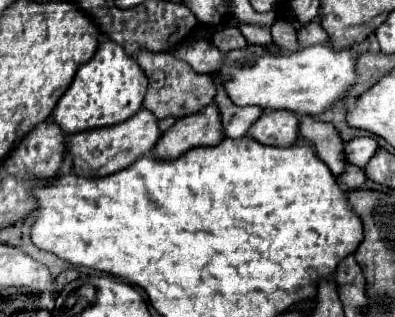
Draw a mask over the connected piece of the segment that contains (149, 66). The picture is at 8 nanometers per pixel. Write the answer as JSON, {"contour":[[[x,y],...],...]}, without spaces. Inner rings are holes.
{"contour":[[[140,50],[140,54],[136,56],[138,64],[142,66],[142,70],[146,72],[146,76],[152,76],[154,70],[162,70],[166,74],[164,86],[162,88],[148,88],[148,94],[144,98],[144,108],[152,110],[156,118],[166,118],[166,116],[188,116],[194,112],[200,112],[204,106],[208,106],[214,96],[216,96],[216,86],[214,86],[214,78],[210,74],[198,74],[190,68],[190,64],[174,58],[170,52],[150,52],[150,50]]]}

